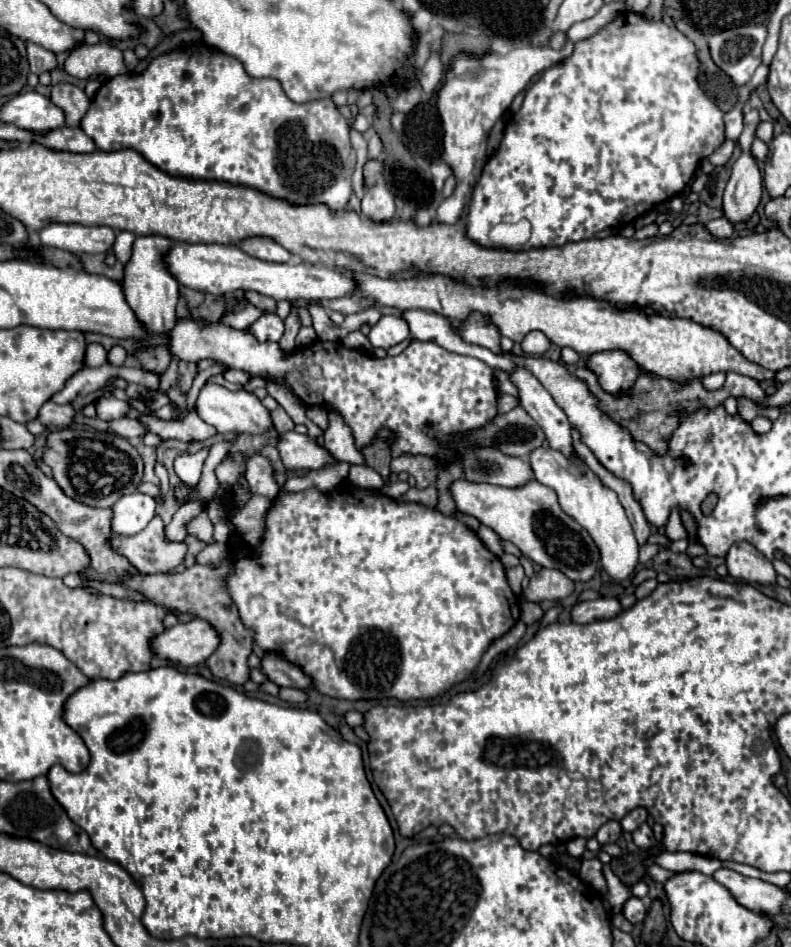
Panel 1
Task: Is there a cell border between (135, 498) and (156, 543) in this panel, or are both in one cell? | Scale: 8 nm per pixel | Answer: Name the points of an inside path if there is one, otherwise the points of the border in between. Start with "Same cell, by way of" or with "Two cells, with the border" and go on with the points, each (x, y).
Two cells, with the border (114, 535), (126, 537), (136, 535), (136, 533), (140, 533), (142, 529), (145, 529), (148, 523), (157, 516)

